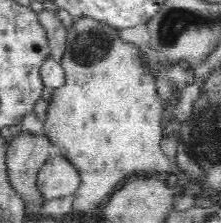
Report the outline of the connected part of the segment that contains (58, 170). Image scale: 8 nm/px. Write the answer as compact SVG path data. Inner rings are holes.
M53 151L38 171L37 184L43 199L61 199L77 191L80 175L69 159Z

